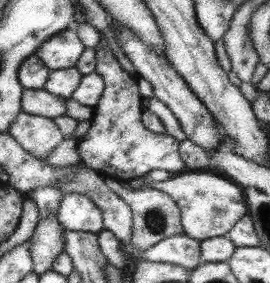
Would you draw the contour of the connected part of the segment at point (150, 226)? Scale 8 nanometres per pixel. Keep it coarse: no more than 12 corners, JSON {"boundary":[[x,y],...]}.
{"boundary":[[115,185],[131,210],[130,244],[145,251],[182,233],[178,207],[150,185]]}

